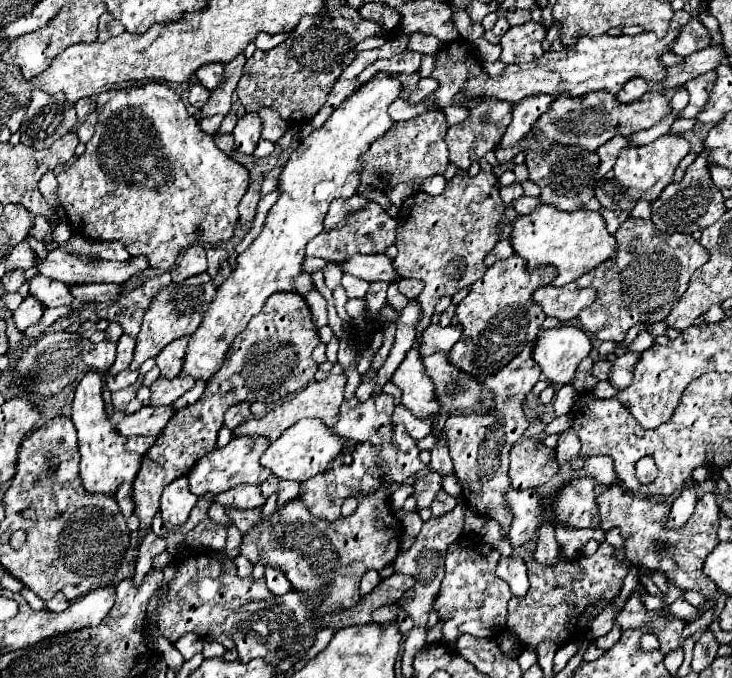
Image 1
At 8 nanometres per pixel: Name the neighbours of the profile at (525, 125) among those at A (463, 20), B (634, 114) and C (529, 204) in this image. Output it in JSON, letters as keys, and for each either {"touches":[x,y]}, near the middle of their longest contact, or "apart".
{"A":"apart","B":{"touches":[529,130]},"C":"apart"}

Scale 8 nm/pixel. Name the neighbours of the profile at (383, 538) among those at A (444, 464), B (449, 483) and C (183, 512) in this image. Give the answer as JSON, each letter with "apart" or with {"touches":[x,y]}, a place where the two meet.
{"A":"apart","B":"apart","C":"apart"}

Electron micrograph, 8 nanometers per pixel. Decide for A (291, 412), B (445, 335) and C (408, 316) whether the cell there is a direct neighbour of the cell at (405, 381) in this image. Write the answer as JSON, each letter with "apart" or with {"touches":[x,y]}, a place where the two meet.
{"A":"apart","B":{"touches":[418,352]},"C":{"touches":[401,362]}}

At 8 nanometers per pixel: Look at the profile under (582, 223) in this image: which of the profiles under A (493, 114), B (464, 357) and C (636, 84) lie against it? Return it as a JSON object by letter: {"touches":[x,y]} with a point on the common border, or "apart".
{"A":"apart","B":{"touches":[536,268]},"C":"apart"}

